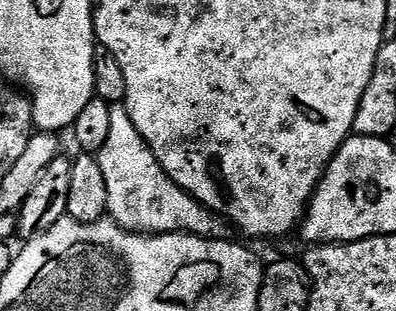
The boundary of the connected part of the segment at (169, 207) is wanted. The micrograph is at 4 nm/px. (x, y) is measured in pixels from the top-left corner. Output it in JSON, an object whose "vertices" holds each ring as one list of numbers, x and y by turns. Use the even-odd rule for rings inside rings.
{"vertices":[[125,102,112,106,108,141,96,152,104,185,108,185,108,215,123,227,148,235,198,235,201,239,220,239,227,234,227,224,214,212,196,201,164,173,150,146,140,137]]}

